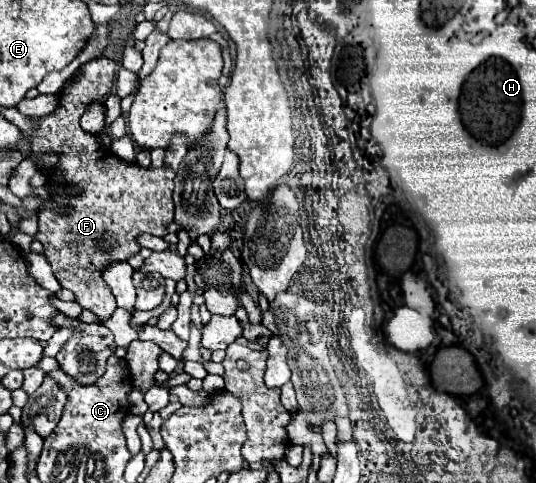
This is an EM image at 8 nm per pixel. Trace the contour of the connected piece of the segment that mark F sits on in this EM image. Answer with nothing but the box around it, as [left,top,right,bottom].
[25,57,175,319]

